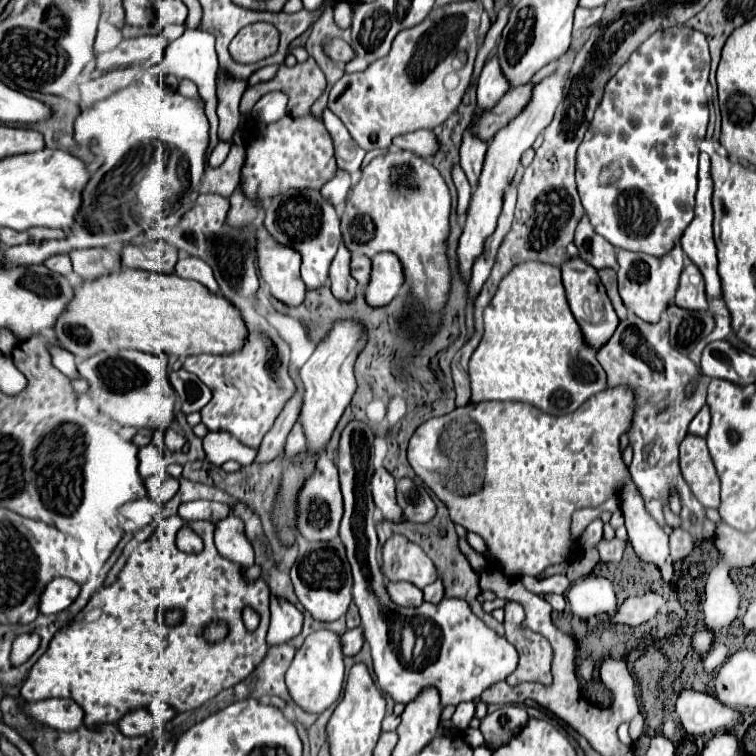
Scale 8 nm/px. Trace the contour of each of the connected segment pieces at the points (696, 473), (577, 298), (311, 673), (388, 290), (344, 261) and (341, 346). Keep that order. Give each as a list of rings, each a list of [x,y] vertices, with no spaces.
[[[688,433],[679,447],[679,464],[684,481],[706,509],[720,507],[720,481],[710,459],[706,440]]]
[[[572,257],[562,265],[562,283],[566,289],[570,309],[576,317],[578,325],[582,327],[586,343],[600,349],[612,337],[612,333],[618,325],[618,315],[614,313],[614,307],[604,291],[604,285],[600,283],[598,271],[590,263],[584,263],[580,257]]]
[[[320,629],[310,633],[304,645],[296,651],[296,657],[286,671],[286,685],[292,699],[310,713],[322,713],[328,709],[340,695],[344,685],[344,661],[342,661],[342,643],[340,635],[330,629]]]
[[[390,251],[372,257],[372,277],[366,287],[368,305],[388,305],[404,287],[404,267]]]
[[[340,243],[340,249],[330,265],[332,293],[342,301],[350,301],[358,289],[358,283],[356,283],[356,279],[352,279],[352,273],[348,267],[350,257],[352,257],[352,253],[348,251],[348,247],[344,247],[344,243]]]
[[[338,319],[334,321],[332,329],[318,343],[312,357],[300,369],[300,377],[304,383],[304,403],[300,421],[304,425],[308,437],[308,449],[318,451],[326,445],[332,431],[336,429],[344,409],[348,407],[352,395],[356,393],[356,377],[354,377],[354,363],[358,355],[364,351],[368,343],[368,327],[360,319]]]

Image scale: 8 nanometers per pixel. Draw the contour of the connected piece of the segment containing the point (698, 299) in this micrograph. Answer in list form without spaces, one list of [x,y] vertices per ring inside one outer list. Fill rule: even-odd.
[[[688,263],[682,271],[680,285],[676,291],[676,305],[696,311],[708,309],[708,301],[704,295],[704,277],[700,275],[700,269],[694,263]]]

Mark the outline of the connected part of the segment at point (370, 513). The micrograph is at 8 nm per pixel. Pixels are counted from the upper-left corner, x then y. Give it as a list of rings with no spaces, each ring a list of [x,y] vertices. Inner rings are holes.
[[[350,421],[342,431],[340,439],[340,487],[344,495],[344,517],[340,523],[340,539],[346,547],[348,561],[354,575],[354,603],[360,609],[362,629],[366,643],[372,649],[374,673],[378,685],[388,693],[394,703],[412,701],[424,687],[434,685],[440,691],[442,705],[458,705],[462,701],[474,701],[482,695],[484,689],[496,681],[504,681],[516,669],[518,655],[516,647],[508,643],[506,637],[496,635],[488,629],[464,603],[464,599],[442,599],[438,605],[422,603],[420,607],[400,607],[388,599],[386,579],[380,571],[376,551],[378,537],[374,527],[374,501],[370,479],[374,475],[372,463],[374,433],[366,423]],[[408,627],[414,631],[414,651],[412,667],[404,667],[400,661],[400,643],[402,629]]]

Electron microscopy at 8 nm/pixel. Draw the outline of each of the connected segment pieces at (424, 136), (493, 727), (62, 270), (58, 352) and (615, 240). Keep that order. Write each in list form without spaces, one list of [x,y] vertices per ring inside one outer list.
[[[420,129],[420,131],[414,131],[414,133],[400,135],[392,143],[396,147],[414,151],[414,153],[418,153],[424,159],[432,159],[438,153],[438,149],[440,149],[440,141],[434,135],[434,131],[430,131],[430,129]]]
[[[502,705],[480,721],[480,731],[488,747],[496,749],[514,739],[528,723],[528,713],[522,705]]]
[[[54,255],[54,257],[46,259],[44,265],[46,265],[50,271],[60,273],[60,275],[70,275],[70,273],[72,273],[72,263],[70,263],[68,255]]]
[[[52,347],[50,351],[52,351],[52,361],[54,361],[54,365],[56,365],[66,377],[70,377],[70,379],[80,379],[80,373],[78,373],[78,369],[76,369],[76,357],[74,357],[72,353],[68,353],[68,351],[60,349],[60,347]]]
[[[680,25],[650,35],[608,81],[592,125],[578,147],[576,183],[592,227],[616,249],[662,257],[692,221],[698,183],[698,145],[704,141],[708,127],[708,73],[708,41],[700,31]]]

